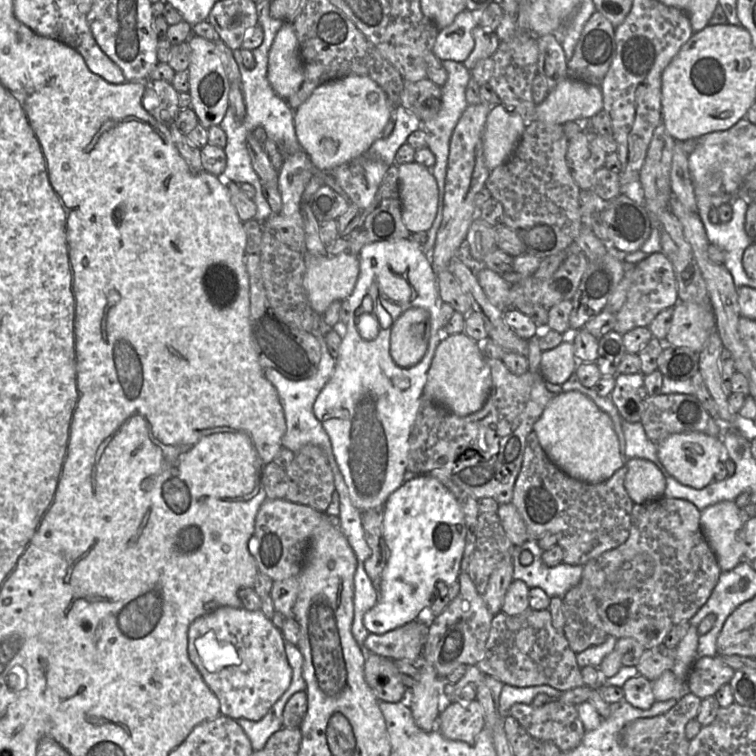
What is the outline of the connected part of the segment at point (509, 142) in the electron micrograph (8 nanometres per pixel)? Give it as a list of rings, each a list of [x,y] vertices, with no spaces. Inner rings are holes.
[[[502,103],[492,106],[483,133],[483,151],[490,171],[505,163],[527,126],[527,119],[509,112]]]

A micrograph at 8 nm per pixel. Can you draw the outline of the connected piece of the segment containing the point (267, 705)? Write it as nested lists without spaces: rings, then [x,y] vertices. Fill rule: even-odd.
[[[222,606],[197,618],[191,625],[189,658],[219,699],[220,715],[234,720],[244,718],[259,721],[290,686],[292,668],[286,656],[285,643],[281,630],[272,624],[261,609],[248,611],[244,607]]]

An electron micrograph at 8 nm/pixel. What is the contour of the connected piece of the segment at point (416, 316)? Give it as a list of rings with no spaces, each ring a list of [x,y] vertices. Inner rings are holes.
[[[410,308],[393,324],[390,336],[390,355],[397,366],[410,368],[424,357],[430,338],[429,313],[423,308]],[[425,322],[423,337],[415,337],[411,326]]]

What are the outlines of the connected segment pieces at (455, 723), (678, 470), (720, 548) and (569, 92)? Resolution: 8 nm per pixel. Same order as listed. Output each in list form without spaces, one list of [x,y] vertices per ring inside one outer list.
[[[476,699],[470,702],[448,701],[445,710],[438,716],[438,730],[450,740],[473,742],[484,727],[484,710]]]
[[[702,432],[672,434],[657,446],[657,454],[671,476],[695,489],[705,488],[714,480],[717,465],[725,455],[721,437],[712,437]]]
[[[722,501],[701,512],[700,526],[721,571],[734,569],[743,557],[742,528],[750,519],[735,501]]]
[[[567,77],[536,106],[531,119],[563,125],[570,121],[590,120],[602,109],[603,95],[599,86]]]

